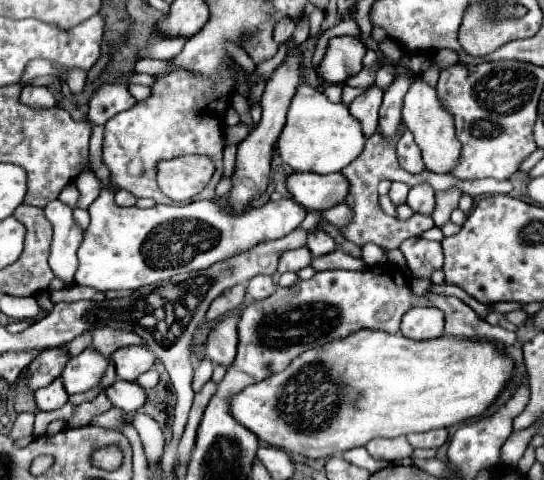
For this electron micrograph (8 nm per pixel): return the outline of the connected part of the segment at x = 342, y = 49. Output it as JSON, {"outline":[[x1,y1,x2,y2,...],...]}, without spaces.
{"outline":[[334,36,328,40,326,54,316,66,316,74,330,84,342,84,362,70,366,46,354,36]]}

